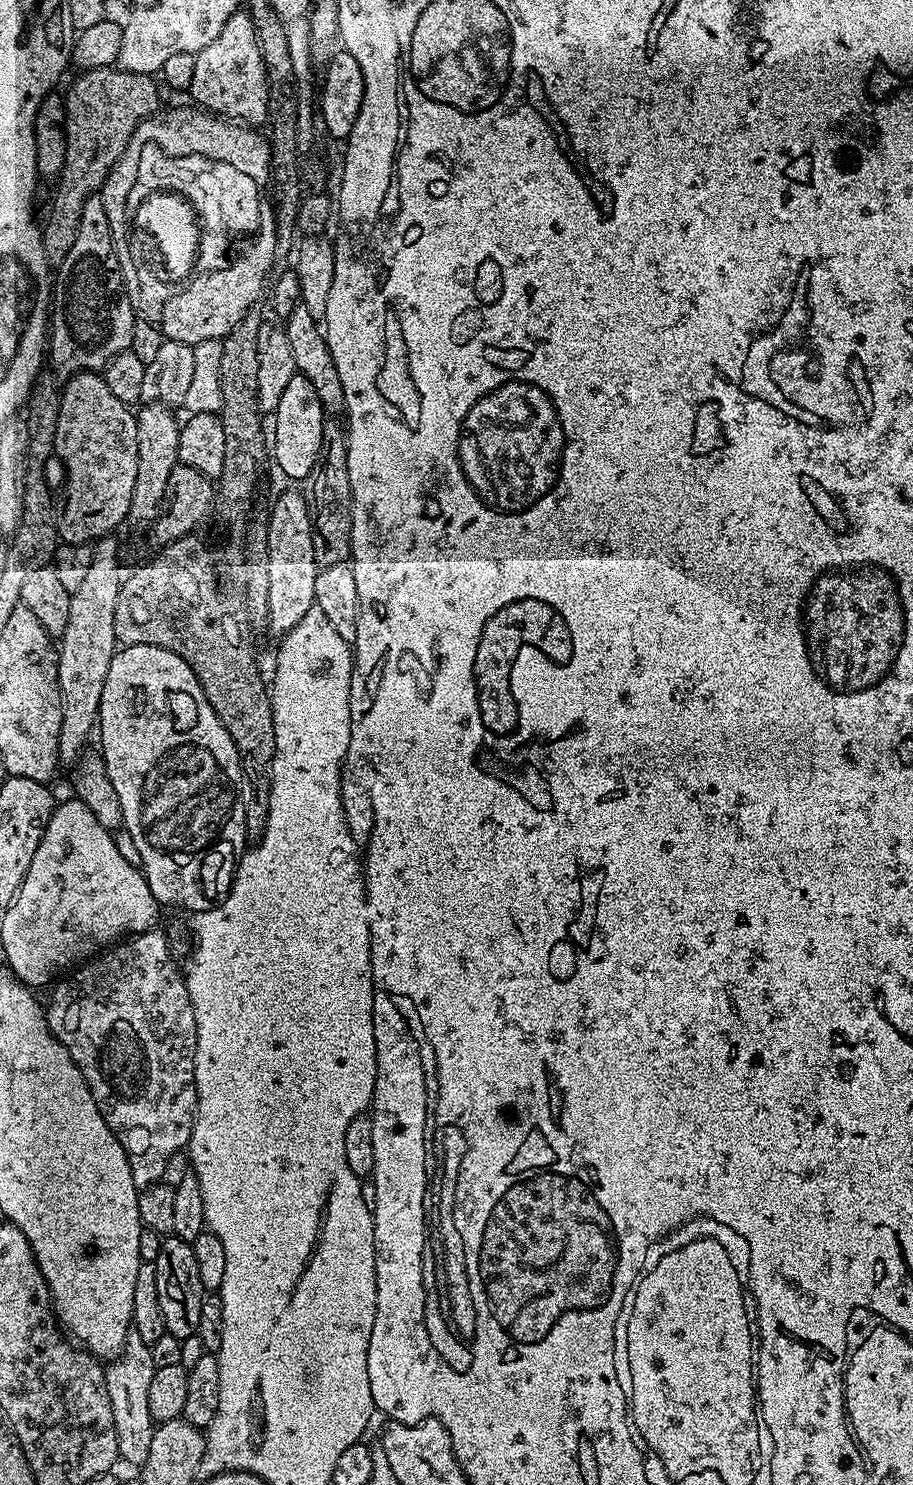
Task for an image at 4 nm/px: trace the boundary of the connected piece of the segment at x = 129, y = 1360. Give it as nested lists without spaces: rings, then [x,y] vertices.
[[[129,1331],[124,1350],[104,1368],[106,1394],[110,1394],[110,1410],[114,1410],[114,1434],[118,1438],[119,1459],[128,1464],[142,1466],[150,1454],[150,1438],[154,1438],[156,1421],[150,1414],[150,1381],[156,1373],[149,1344],[138,1334]]]

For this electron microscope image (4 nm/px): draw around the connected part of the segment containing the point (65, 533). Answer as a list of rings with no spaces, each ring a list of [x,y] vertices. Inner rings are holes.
[[[96,370],[76,372],[67,377],[60,388],[60,409],[58,410],[58,422],[56,423],[56,450],[55,459],[64,463],[64,497],[59,497],[58,511],[56,512],[56,531],[59,539],[65,544],[87,544],[95,542],[102,536],[115,533],[120,523],[128,520],[130,510],[130,498],[134,498],[134,477],[138,472],[138,426],[136,425],[136,412],[129,405],[118,402],[114,394],[110,394],[110,386],[106,386],[103,375]]]

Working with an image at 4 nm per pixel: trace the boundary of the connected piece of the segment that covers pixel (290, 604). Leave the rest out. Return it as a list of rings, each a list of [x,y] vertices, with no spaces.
[[[284,492],[272,504],[272,512],[268,518],[268,553],[270,554],[270,614],[267,631],[273,632],[276,638],[282,638],[316,603],[314,598],[314,578],[318,565],[314,558],[314,542],[312,541],[312,519],[308,513],[308,501],[296,492]]]

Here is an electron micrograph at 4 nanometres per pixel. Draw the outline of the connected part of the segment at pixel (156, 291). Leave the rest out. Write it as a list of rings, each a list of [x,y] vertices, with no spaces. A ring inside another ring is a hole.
[[[199,107],[192,108],[172,108],[169,112],[163,110],[157,111],[155,114],[143,120],[136,127],[134,134],[130,138],[130,142],[126,146],[126,150],[120,156],[120,161],[113,166],[108,172],[107,183],[111,186],[103,189],[102,195],[104,202],[108,206],[108,217],[110,218],[110,226],[112,227],[112,238],[114,241],[114,255],[120,259],[120,273],[124,275],[124,287],[128,294],[128,299],[132,301],[132,307],[144,320],[149,320],[156,328],[164,331],[163,335],[174,342],[186,342],[190,345],[196,345],[200,342],[206,342],[207,339],[221,339],[231,330],[237,322],[246,315],[250,309],[257,303],[256,299],[265,291],[266,284],[250,284],[244,286],[244,298],[238,298],[238,304],[230,302],[224,306],[214,306],[212,302],[206,306],[208,312],[198,312],[200,306],[196,306],[196,294],[210,294],[210,284],[214,284],[214,266],[210,270],[198,270],[198,262],[200,262],[200,242],[202,242],[202,224],[190,204],[190,194],[184,194],[180,190],[174,188],[160,188],[156,190],[152,196],[142,198],[134,208],[130,208],[130,196],[134,192],[134,176],[136,176],[136,166],[138,166],[138,158],[140,152],[144,152],[144,170],[150,174],[152,170],[160,170],[158,166],[158,148],[160,146],[152,146],[152,142],[156,144],[160,140],[160,144],[166,146],[166,138],[172,138],[172,142],[184,144],[182,148],[186,150],[184,156],[198,156],[204,164],[216,164],[216,166],[232,166],[232,168],[240,168],[240,170],[250,170],[254,172],[254,176],[262,182],[262,184],[270,184],[270,169],[272,166],[272,155],[268,149],[268,141],[263,135],[260,136],[255,127],[241,126],[236,122],[229,122],[227,119],[221,118],[207,110],[201,110]],[[164,132],[170,132],[170,136],[166,136]],[[154,196],[172,196],[180,202],[184,202],[190,208],[192,214],[192,222],[194,222],[194,232],[196,232],[196,244],[194,244],[194,252],[192,252],[192,260],[188,270],[184,270],[182,274],[172,274],[168,260],[166,260],[166,252],[132,252],[126,250],[126,242],[124,242],[124,230],[136,230],[136,228],[148,228],[146,224],[140,224],[140,208],[144,208],[146,200],[150,204],[150,198]]]

